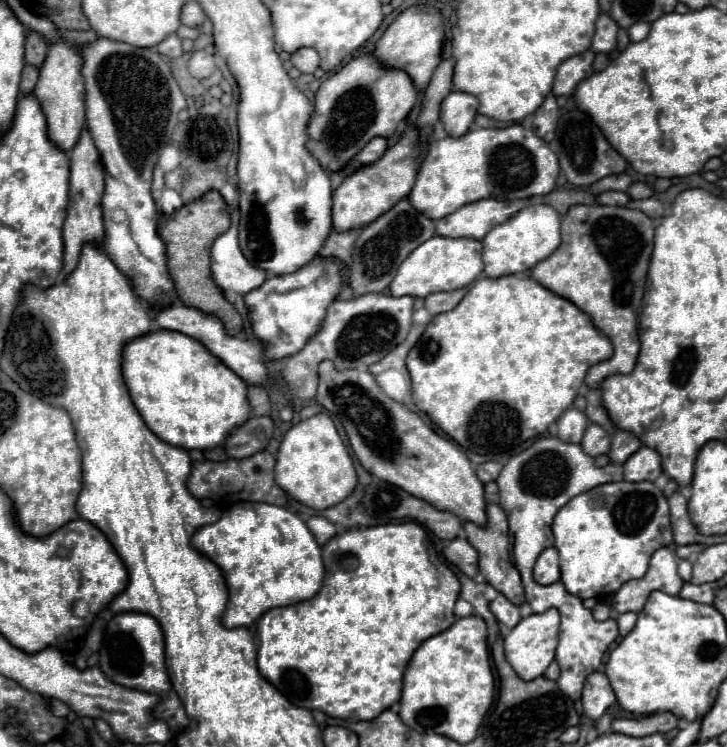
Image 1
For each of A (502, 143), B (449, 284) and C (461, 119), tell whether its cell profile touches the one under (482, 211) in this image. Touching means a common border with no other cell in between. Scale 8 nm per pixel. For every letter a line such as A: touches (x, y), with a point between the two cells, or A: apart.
A: touches (479, 200)
B: touches (457, 238)
C: apart

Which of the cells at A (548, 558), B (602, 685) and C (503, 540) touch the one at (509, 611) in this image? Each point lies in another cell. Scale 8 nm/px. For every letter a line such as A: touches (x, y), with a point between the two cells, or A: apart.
A: apart
B: apart
C: touches (510, 600)

